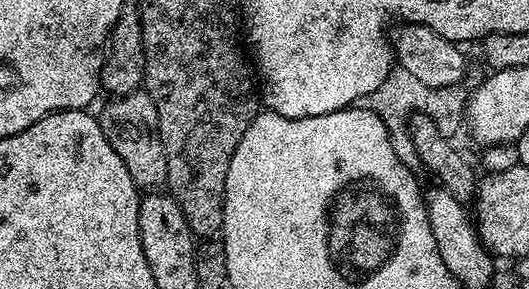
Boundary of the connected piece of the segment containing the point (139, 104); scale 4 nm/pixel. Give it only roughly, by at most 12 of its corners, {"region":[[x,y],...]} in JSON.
{"region":[[136,91],[98,110],[99,126],[143,191],[166,186],[157,111]]}

